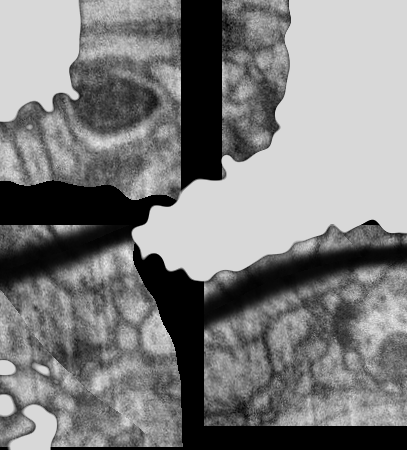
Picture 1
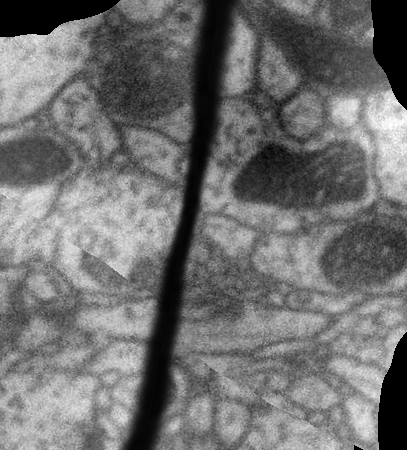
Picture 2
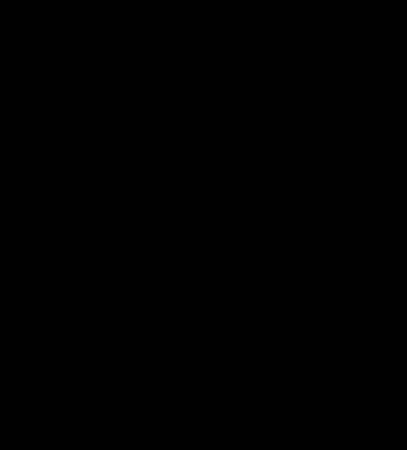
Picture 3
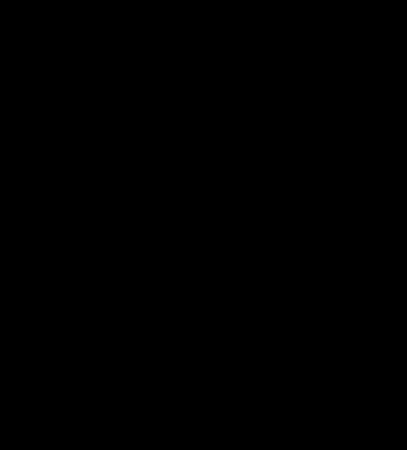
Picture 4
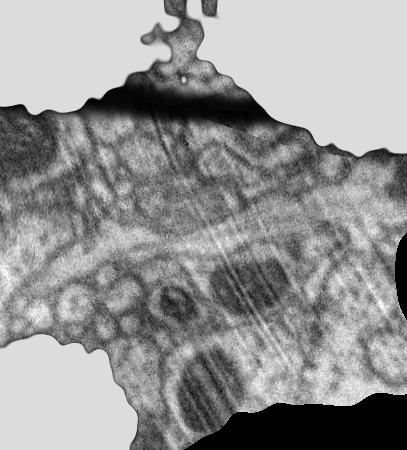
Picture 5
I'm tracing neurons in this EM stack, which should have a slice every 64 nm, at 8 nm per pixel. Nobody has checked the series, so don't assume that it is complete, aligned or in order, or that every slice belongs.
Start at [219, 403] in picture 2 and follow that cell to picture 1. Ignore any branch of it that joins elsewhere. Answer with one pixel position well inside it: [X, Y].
[29, 138]

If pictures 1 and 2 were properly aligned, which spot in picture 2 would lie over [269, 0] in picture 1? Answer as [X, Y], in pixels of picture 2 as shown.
[74, 327]

